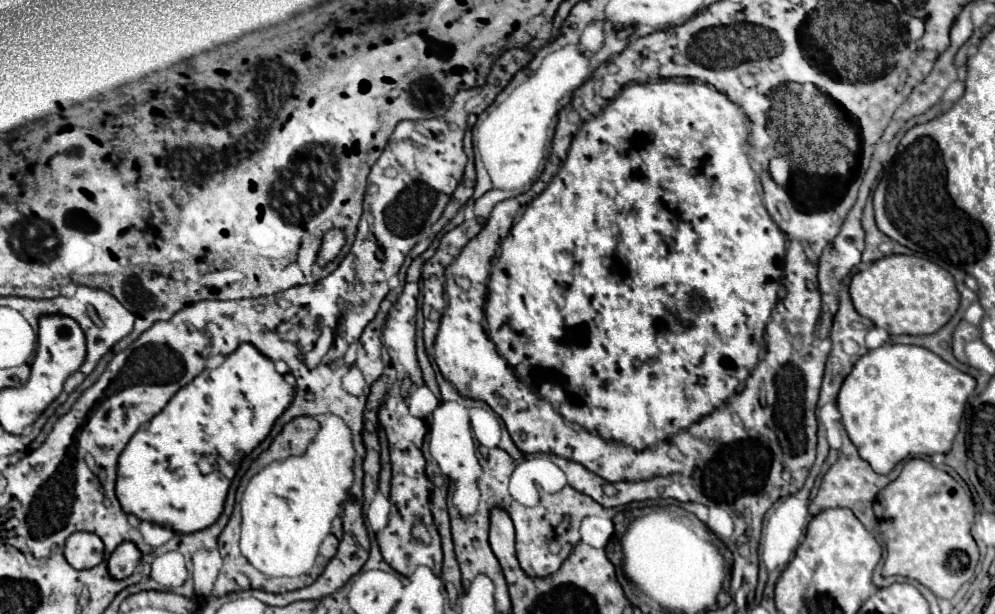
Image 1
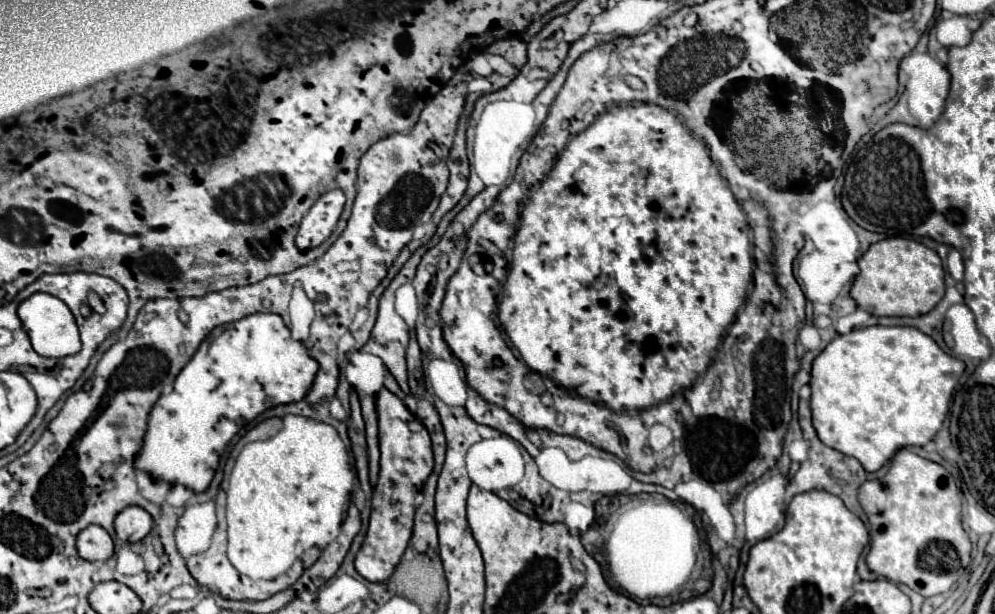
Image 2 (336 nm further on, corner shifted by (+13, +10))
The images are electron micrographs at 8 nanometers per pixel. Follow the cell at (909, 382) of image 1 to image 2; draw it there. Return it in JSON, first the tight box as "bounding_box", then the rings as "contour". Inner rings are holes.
{"bounding_box":[811,326,965,472],"contour":[[[869,326],[835,336],[813,360],[811,370],[811,412],[819,440],[829,448],[853,456],[867,472],[877,472],[897,450],[905,446],[925,446],[939,432],[955,384],[965,364],[945,354],[933,338],[911,326]]]}

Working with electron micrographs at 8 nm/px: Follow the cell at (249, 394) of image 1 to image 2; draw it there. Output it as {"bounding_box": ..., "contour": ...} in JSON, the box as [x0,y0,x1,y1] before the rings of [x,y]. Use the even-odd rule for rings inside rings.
{"bounding_box":[135,312,317,492],"contour":[[[257,312],[241,320],[217,326],[201,342],[189,364],[179,372],[173,384],[173,392],[161,396],[155,402],[149,414],[143,450],[139,452],[139,458],[135,458],[135,466],[169,484],[183,484],[195,492],[207,490],[215,474],[213,468],[219,466],[221,452],[239,432],[239,424],[235,420],[255,420],[271,406],[303,400],[315,380],[317,370],[317,360],[309,356],[309,350],[301,340],[291,338],[291,330],[285,326],[279,314]]]}

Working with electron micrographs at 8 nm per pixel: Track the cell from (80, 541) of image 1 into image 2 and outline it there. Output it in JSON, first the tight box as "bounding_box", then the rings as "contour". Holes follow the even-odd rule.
{"bounding_box":[77,524,115,562],"contour":[[[93,524],[79,532],[77,550],[79,556],[89,562],[105,562],[115,554],[115,544],[105,528]]]}

